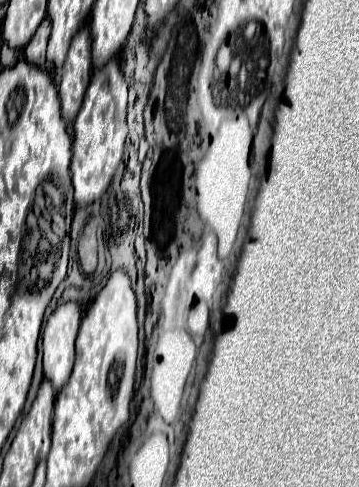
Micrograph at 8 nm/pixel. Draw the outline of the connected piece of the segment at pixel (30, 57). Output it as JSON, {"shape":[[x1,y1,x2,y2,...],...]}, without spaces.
{"shape":[[45,18,37,32,33,34,31,42,25,46,25,60,29,64,35,64,35,66,43,66,45,64,45,48,47,48,47,40,49,40,49,32,51,32,51,24,49,24,49,18]]}

